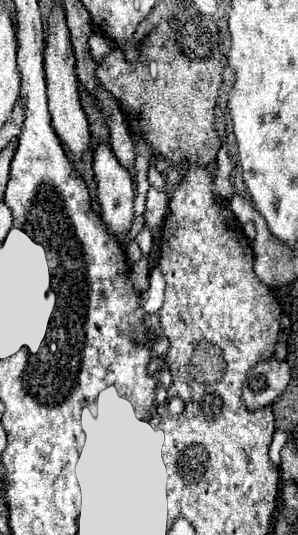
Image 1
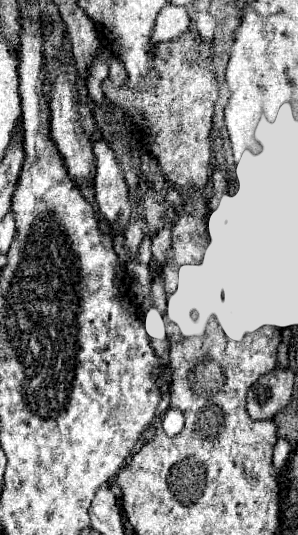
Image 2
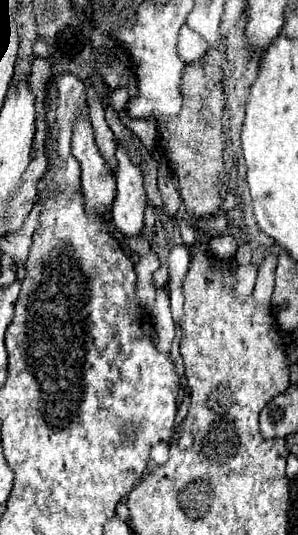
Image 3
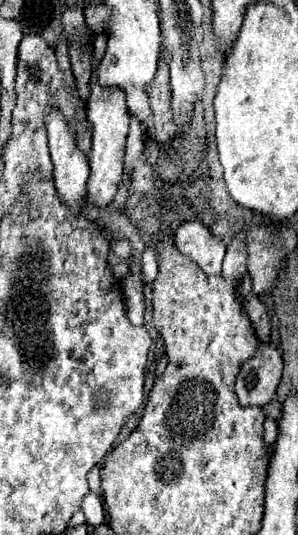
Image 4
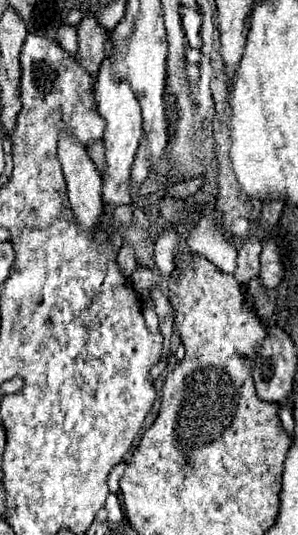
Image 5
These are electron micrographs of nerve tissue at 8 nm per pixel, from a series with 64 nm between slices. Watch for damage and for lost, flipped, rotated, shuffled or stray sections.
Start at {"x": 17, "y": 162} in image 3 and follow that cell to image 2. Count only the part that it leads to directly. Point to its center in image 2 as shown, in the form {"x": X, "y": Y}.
{"x": 0, "y": 106}

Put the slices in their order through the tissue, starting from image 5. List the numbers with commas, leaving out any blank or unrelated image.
5, 4, 3, 2, 1

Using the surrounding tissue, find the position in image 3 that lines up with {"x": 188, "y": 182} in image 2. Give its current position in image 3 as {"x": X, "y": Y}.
{"x": 204, "y": 205}

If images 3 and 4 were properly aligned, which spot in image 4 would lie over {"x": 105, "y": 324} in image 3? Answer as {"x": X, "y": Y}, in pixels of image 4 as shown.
{"x": 77, "y": 292}

